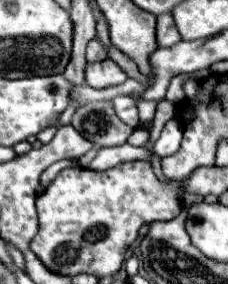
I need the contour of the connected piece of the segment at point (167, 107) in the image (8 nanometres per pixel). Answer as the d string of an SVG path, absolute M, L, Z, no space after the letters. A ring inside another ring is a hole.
M160 101L158 103L158 107L156 107L156 117L154 117L154 123L152 123L152 127L150 127L150 139L146 141L146 145L144 145L144 149L148 149L150 151L150 147L156 143L156 139L160 137L160 131L162 131L162 127L164 127L164 123L168 123L170 119L172 119L172 113L174 113L174 105L170 103L170 101Z

